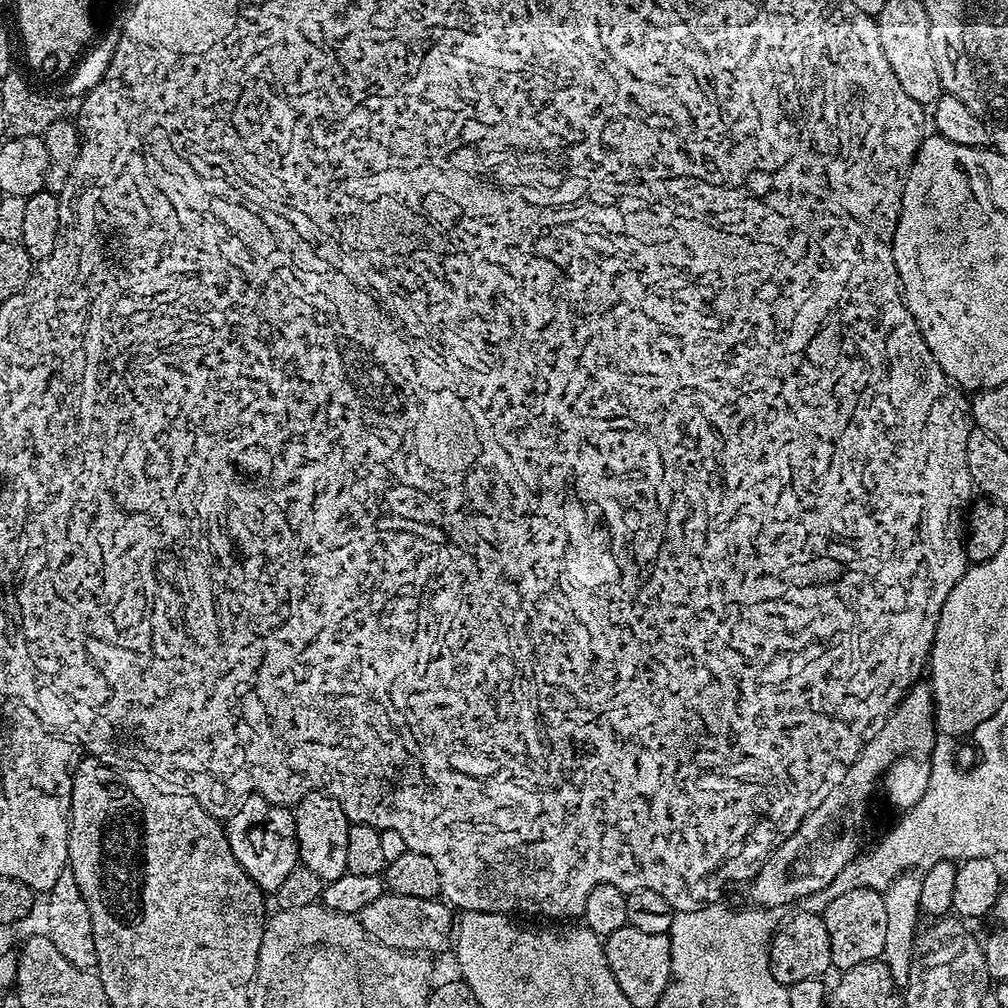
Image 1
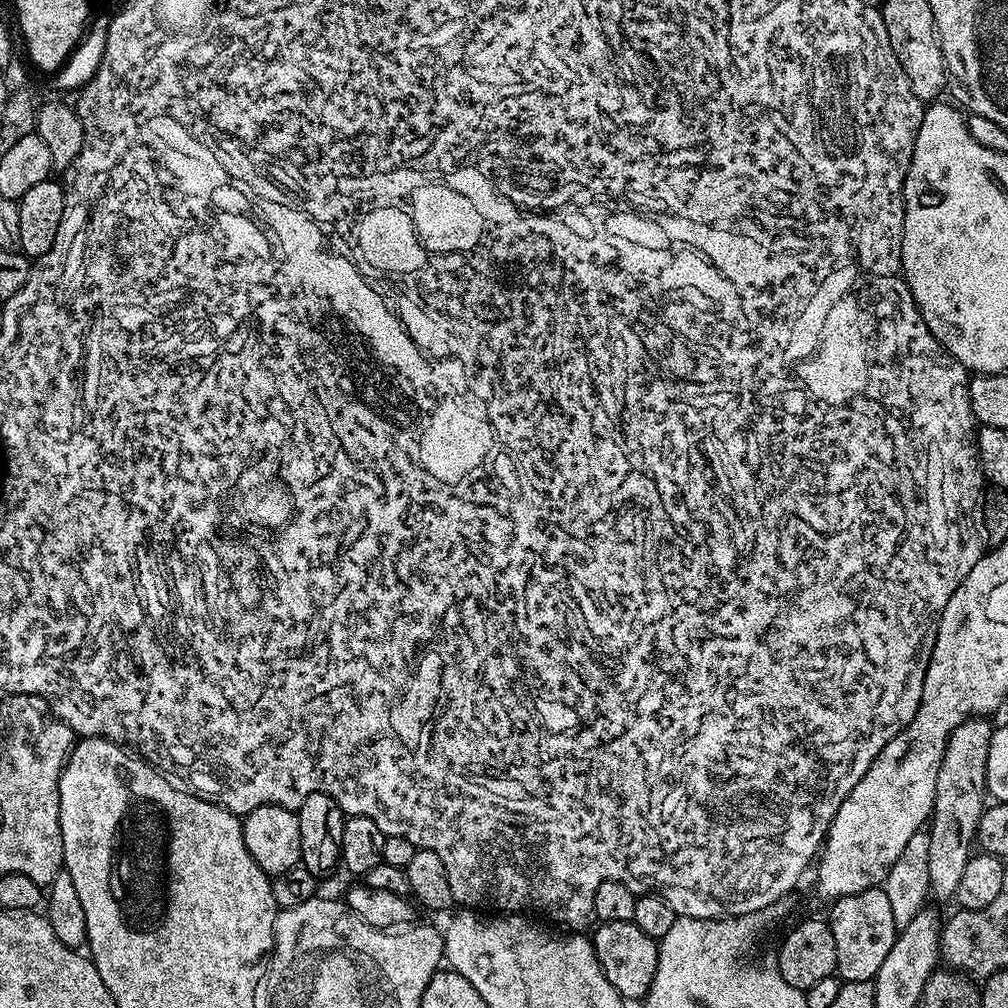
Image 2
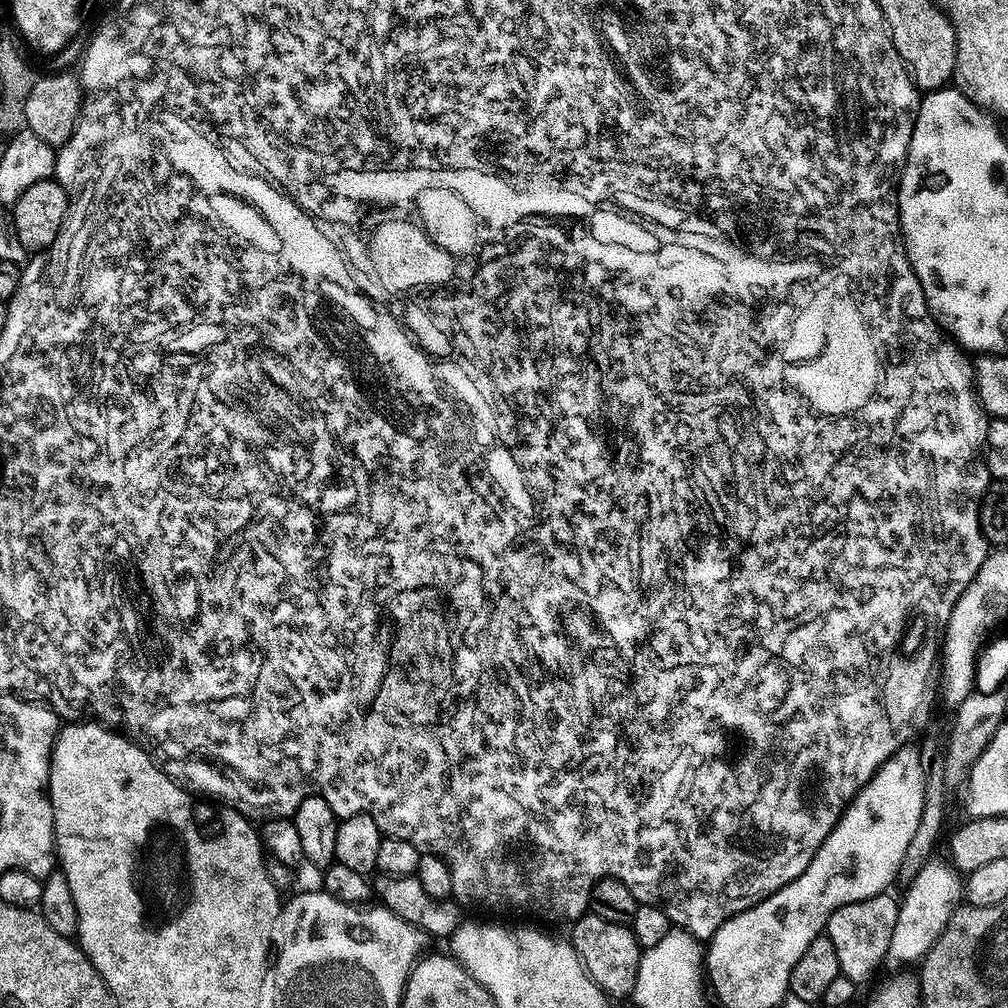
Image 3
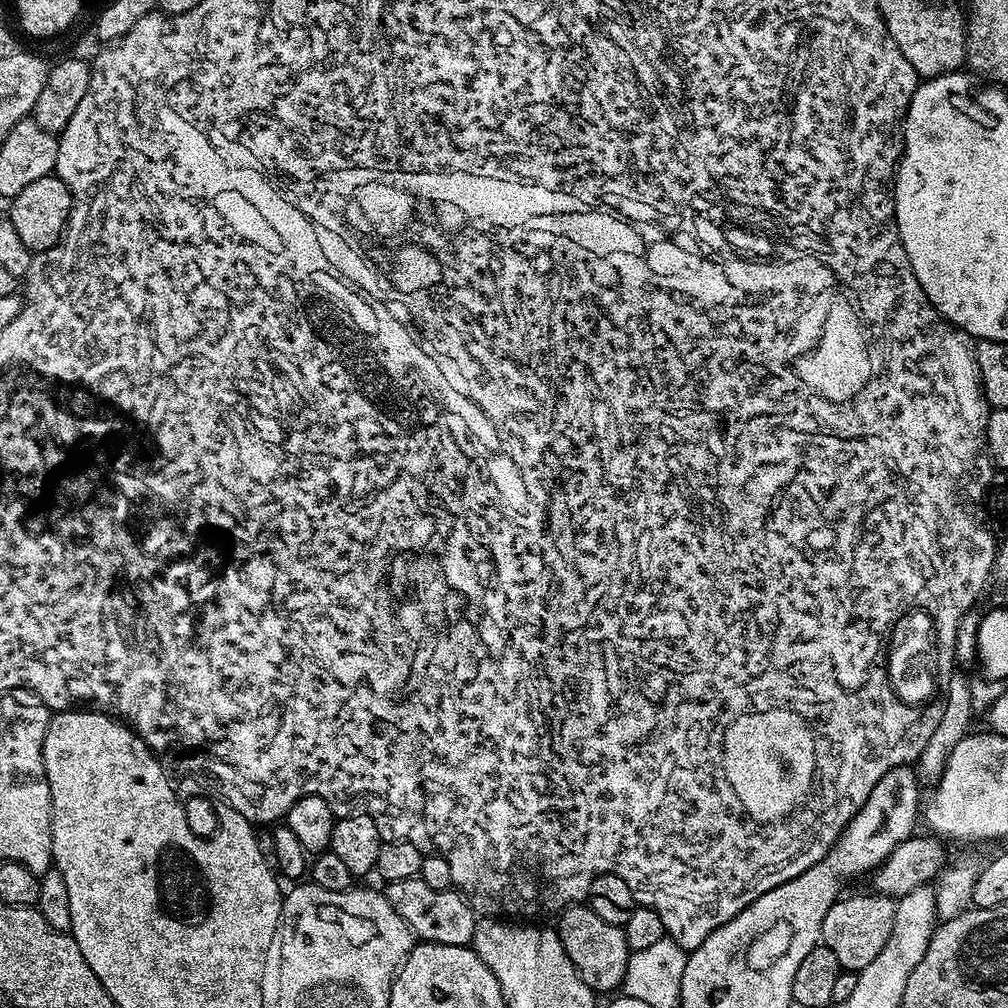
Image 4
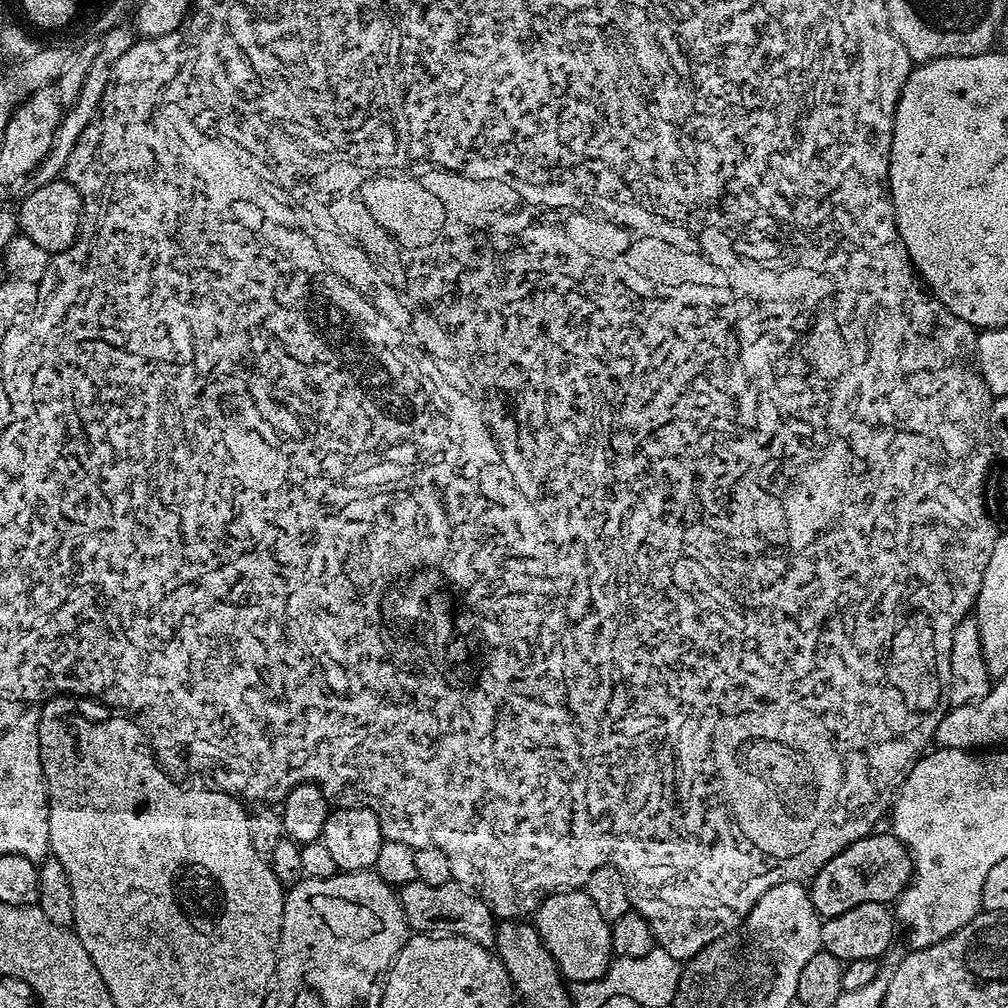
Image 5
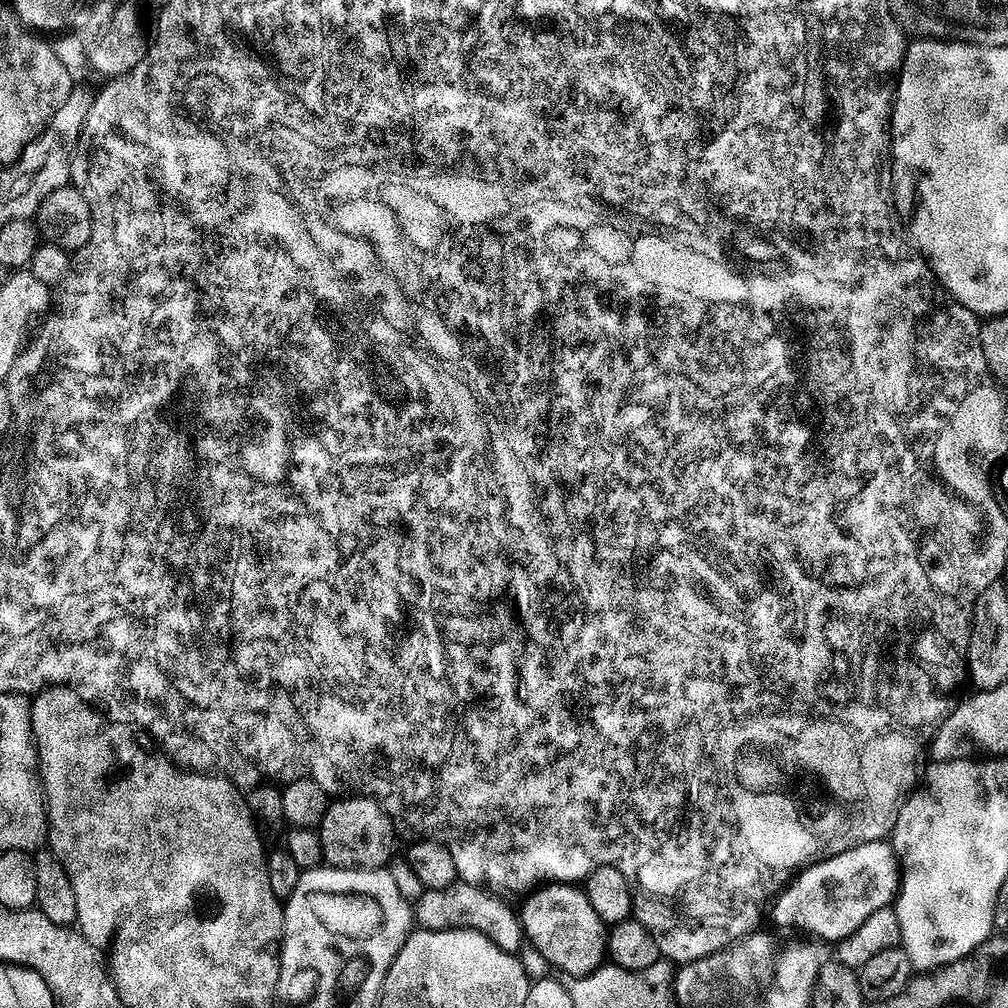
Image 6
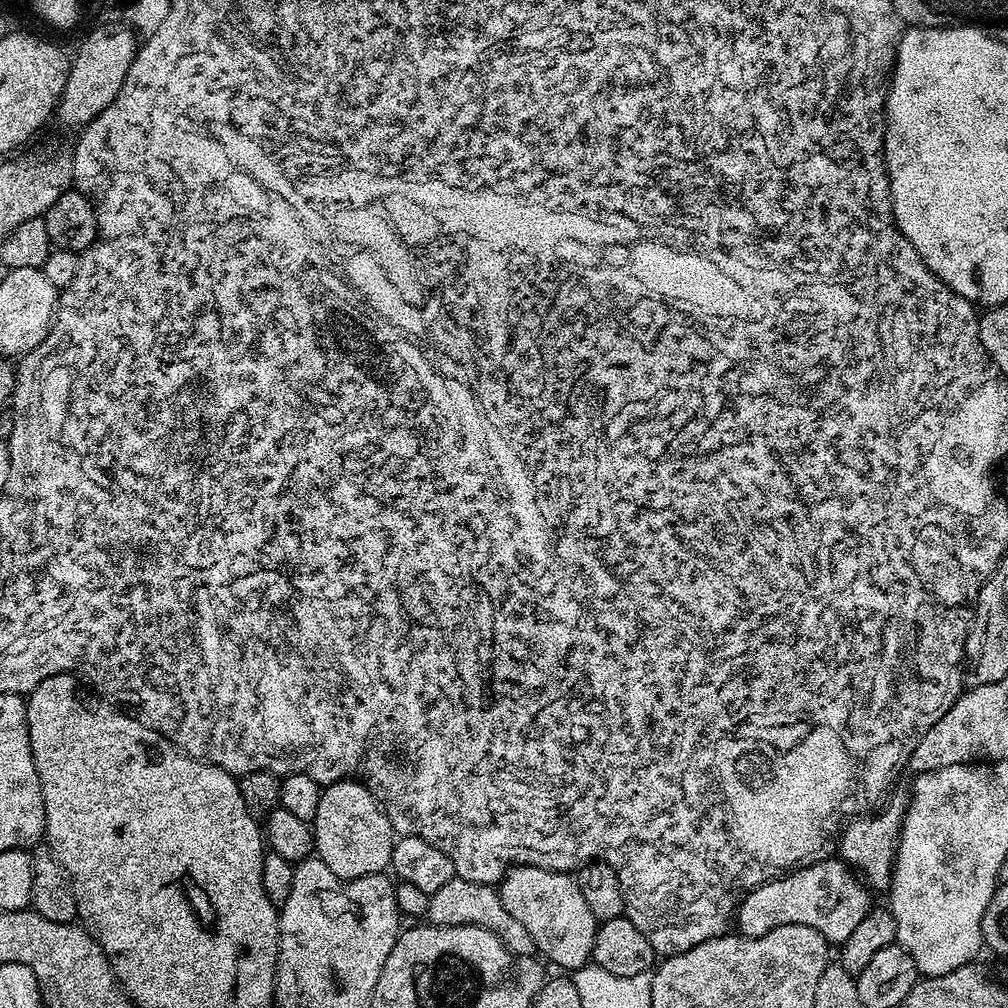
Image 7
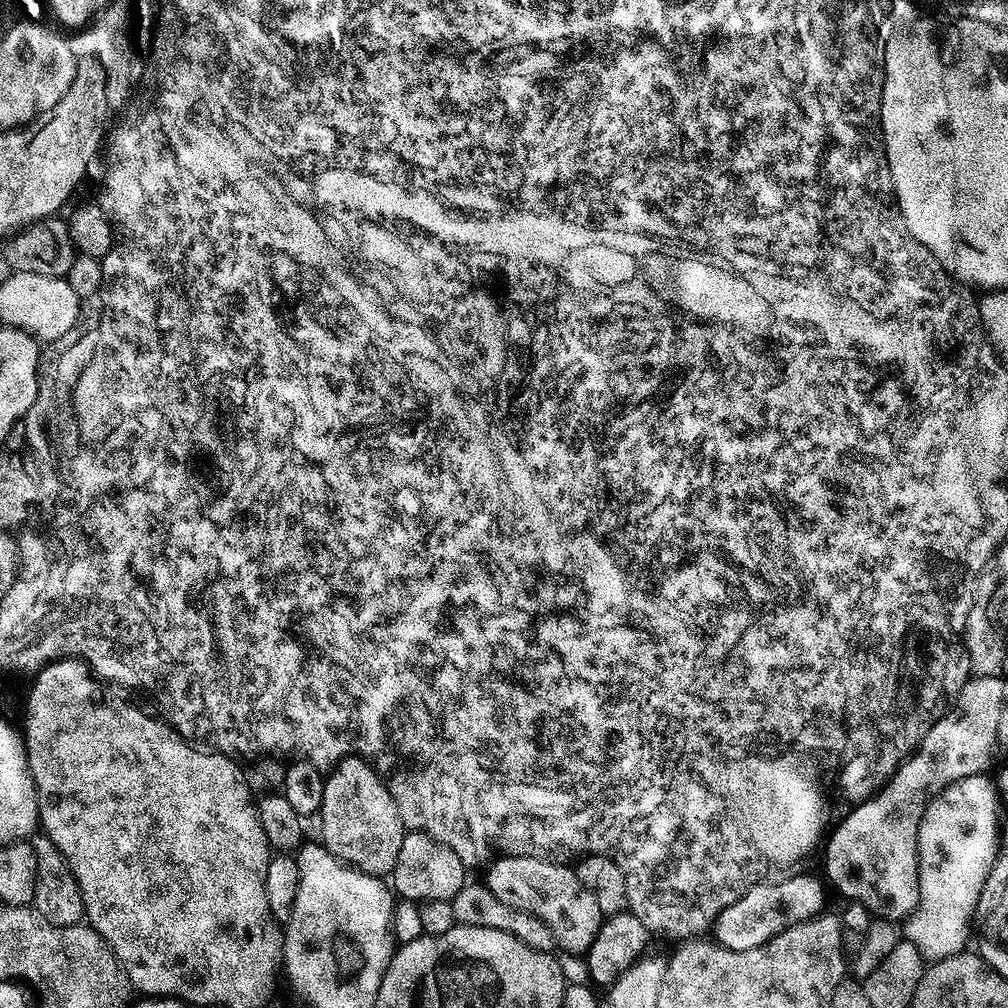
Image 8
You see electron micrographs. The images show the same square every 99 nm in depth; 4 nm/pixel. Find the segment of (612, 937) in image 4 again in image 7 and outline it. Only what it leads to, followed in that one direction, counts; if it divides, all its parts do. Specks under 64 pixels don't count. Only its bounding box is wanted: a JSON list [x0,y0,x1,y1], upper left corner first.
[498,864,598,970]

